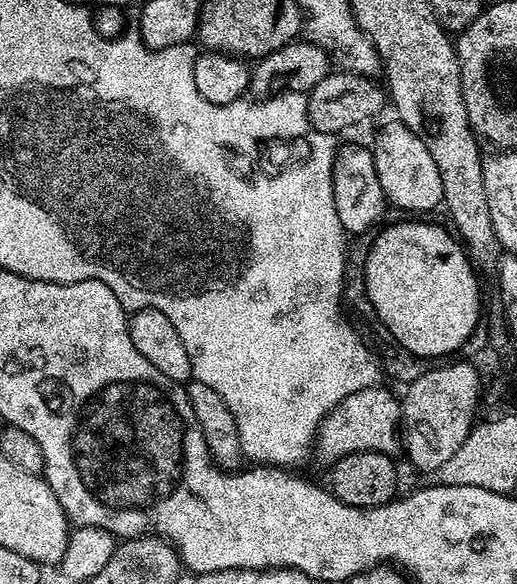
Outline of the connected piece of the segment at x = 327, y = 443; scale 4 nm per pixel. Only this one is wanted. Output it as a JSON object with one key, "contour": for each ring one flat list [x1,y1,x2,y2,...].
{"contour":[[377,384,346,396,320,422,314,439,315,453,320,453,328,464,354,452,382,452,395,455,402,446,402,402,384,387]]}

